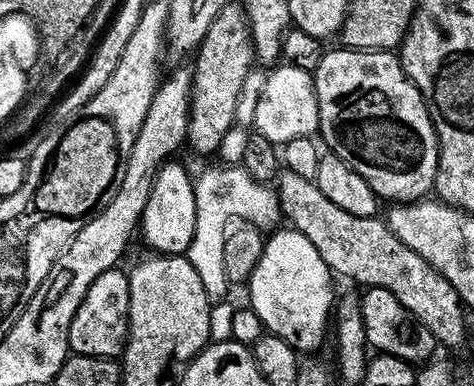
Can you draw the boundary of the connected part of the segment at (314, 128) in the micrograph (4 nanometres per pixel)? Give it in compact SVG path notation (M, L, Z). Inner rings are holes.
M282 63L275 66L267 77L267 83L256 105L253 126L272 143L282 145L295 137L310 137L319 132L318 101L315 76L297 66Z

